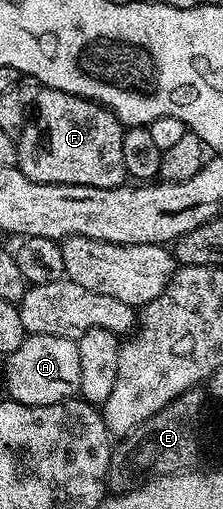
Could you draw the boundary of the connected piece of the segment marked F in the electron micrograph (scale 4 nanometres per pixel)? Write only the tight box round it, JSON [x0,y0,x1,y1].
[16,88,128,188]

